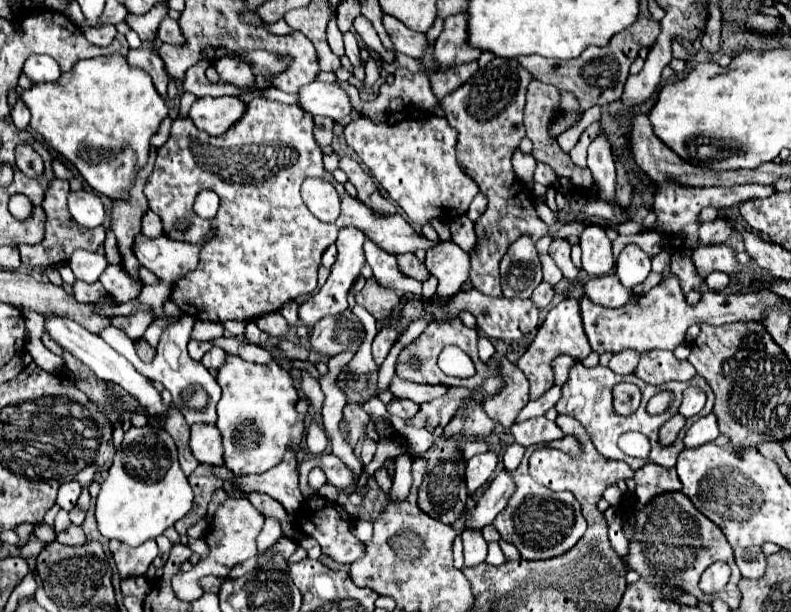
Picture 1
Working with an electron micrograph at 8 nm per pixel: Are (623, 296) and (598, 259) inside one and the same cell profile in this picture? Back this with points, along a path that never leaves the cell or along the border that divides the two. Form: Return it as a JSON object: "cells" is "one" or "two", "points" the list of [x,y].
{"cells":"two","points":[[590,277],[606,276],[607,274],[611,273]]}

